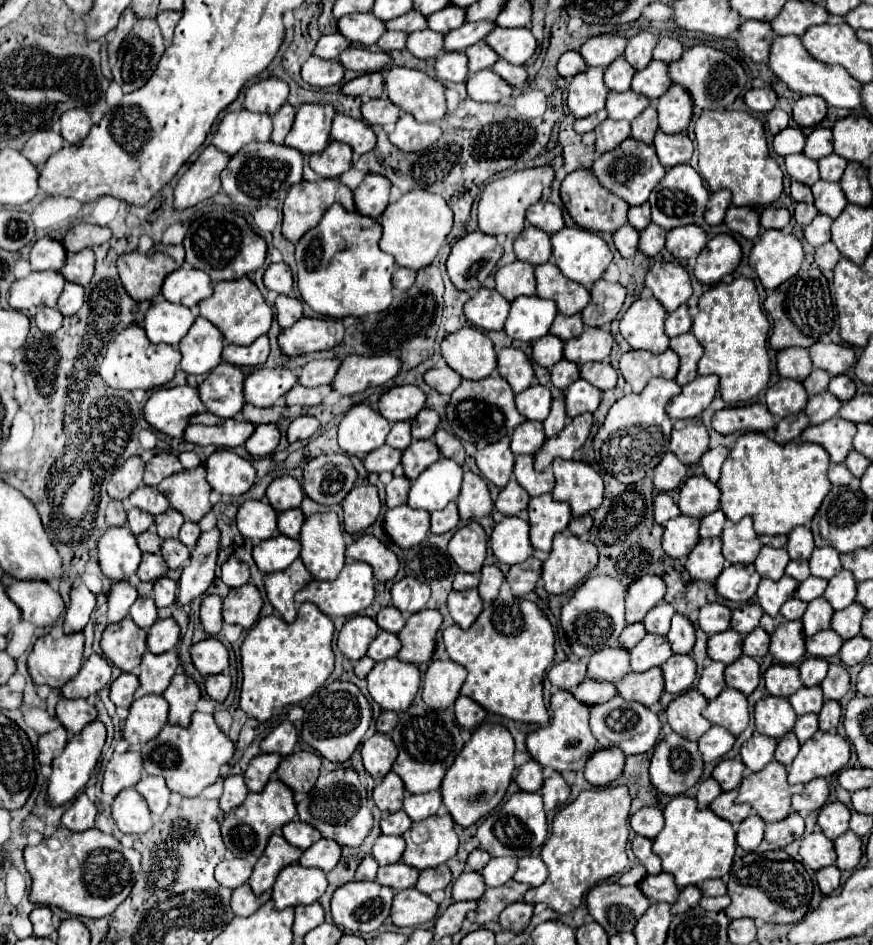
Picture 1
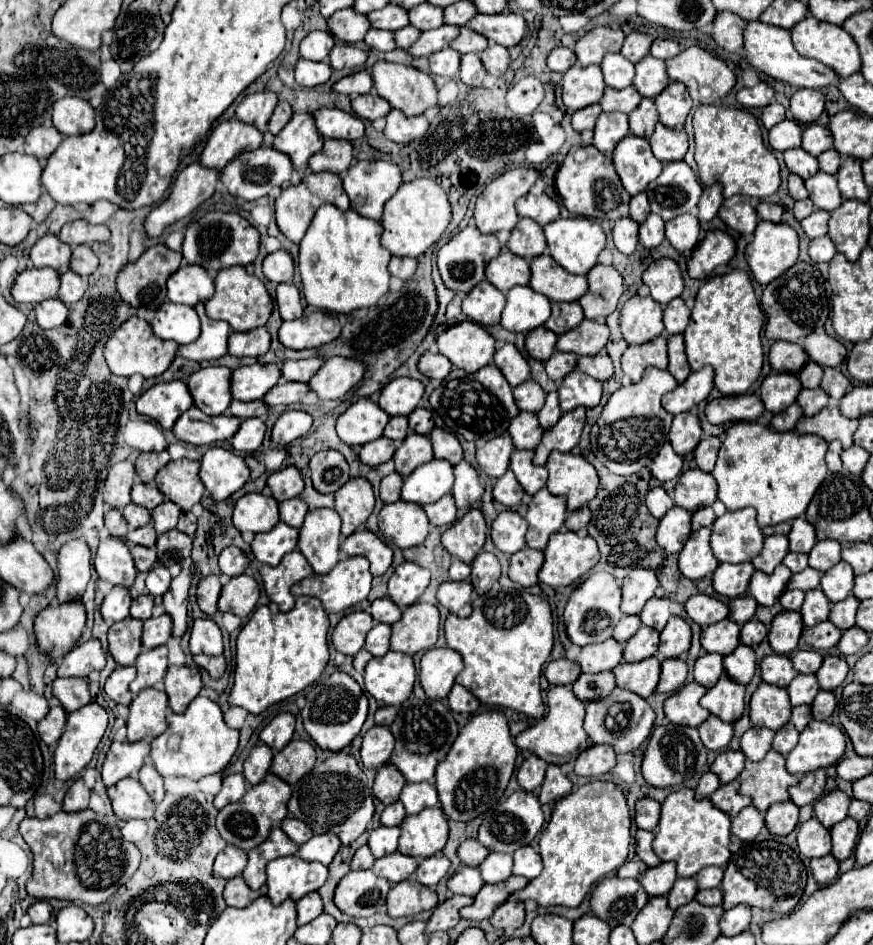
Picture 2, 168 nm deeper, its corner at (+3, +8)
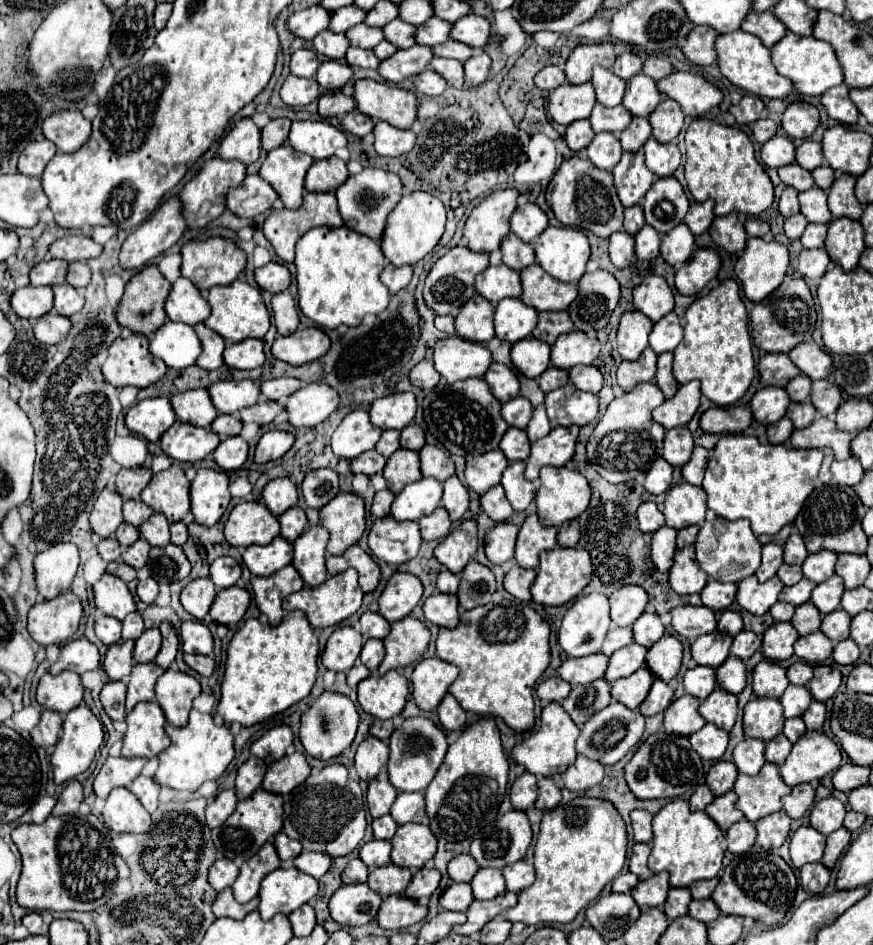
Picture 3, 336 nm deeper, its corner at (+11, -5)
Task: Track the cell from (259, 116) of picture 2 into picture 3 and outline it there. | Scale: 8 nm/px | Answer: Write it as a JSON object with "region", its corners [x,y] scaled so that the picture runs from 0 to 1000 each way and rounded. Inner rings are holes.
{"region":[[[276,125],[267,131],[262,142],[255,146],[251,165],[271,167],[281,174],[288,174],[297,167],[299,161],[299,138],[292,133],[290,125]]]}

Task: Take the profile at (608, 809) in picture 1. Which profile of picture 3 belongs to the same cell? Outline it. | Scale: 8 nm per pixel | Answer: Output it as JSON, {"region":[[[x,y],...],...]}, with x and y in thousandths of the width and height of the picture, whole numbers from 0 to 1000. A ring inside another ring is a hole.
{"region":[[[661,842],[652,853],[638,853],[622,861],[617,889],[613,893],[615,931],[595,946],[592,959],[574,969],[599,978],[647,978],[656,976],[661,965],[675,959],[691,938],[700,933],[716,914],[718,880],[716,870],[695,847]]]}

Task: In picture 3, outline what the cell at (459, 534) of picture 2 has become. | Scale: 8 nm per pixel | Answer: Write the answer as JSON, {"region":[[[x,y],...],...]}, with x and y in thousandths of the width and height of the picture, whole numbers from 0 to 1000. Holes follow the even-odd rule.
{"region":[[[530,550],[501,580],[498,590],[519,607],[526,607],[544,588],[546,582],[546,552]]]}

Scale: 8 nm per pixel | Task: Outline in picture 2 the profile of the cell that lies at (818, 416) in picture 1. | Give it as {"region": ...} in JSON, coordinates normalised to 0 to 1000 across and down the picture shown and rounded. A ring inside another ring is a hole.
{"region":[[[938,410],[936,412],[918,412],[918,416],[913,420],[913,426],[918,429],[922,439],[938,437],[947,429],[947,424],[950,424],[947,416],[943,412],[938,412]]]}

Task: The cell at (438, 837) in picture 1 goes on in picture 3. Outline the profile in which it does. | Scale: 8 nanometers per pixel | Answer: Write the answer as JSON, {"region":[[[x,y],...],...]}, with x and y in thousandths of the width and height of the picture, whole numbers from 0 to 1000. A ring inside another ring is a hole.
{"region":[[[462,872],[455,876],[455,883],[448,887],[450,902],[448,912],[459,919],[485,919],[501,902],[501,887],[487,872]]]}

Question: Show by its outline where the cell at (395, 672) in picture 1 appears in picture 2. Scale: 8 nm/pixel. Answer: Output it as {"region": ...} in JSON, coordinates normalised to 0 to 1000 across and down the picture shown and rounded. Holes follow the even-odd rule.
{"region":[[[446,689],[439,695],[427,695],[418,706],[420,731],[441,746],[459,746],[468,740],[475,725],[475,704],[471,693]]]}

